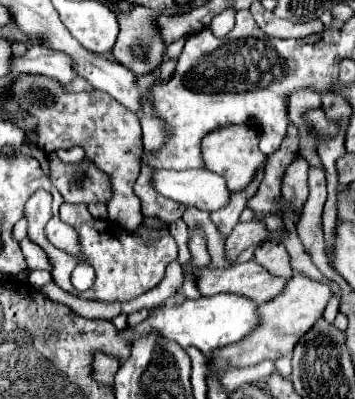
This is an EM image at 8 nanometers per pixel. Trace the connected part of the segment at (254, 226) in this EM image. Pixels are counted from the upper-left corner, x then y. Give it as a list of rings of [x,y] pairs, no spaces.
[[[252,219],[250,223],[238,223],[238,225],[234,227],[234,231],[232,231],[232,233],[228,235],[228,239],[226,239],[226,259],[228,259],[230,263],[236,261],[236,257],[238,257],[246,247],[268,239],[268,235],[274,237],[272,233],[266,231],[266,227],[264,227],[260,221],[254,221],[254,219]]]

